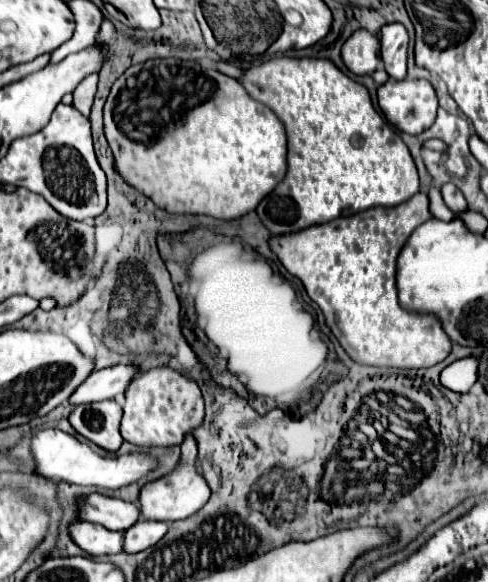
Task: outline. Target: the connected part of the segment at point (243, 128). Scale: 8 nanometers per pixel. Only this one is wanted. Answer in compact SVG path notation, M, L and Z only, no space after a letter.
M155 58L127 68L111 86L103 122L117 172L129 186L171 214L205 214L219 220L241 218L275 188L285 172L287 138L281 120L265 104L251 100L235 78L207 64Z

